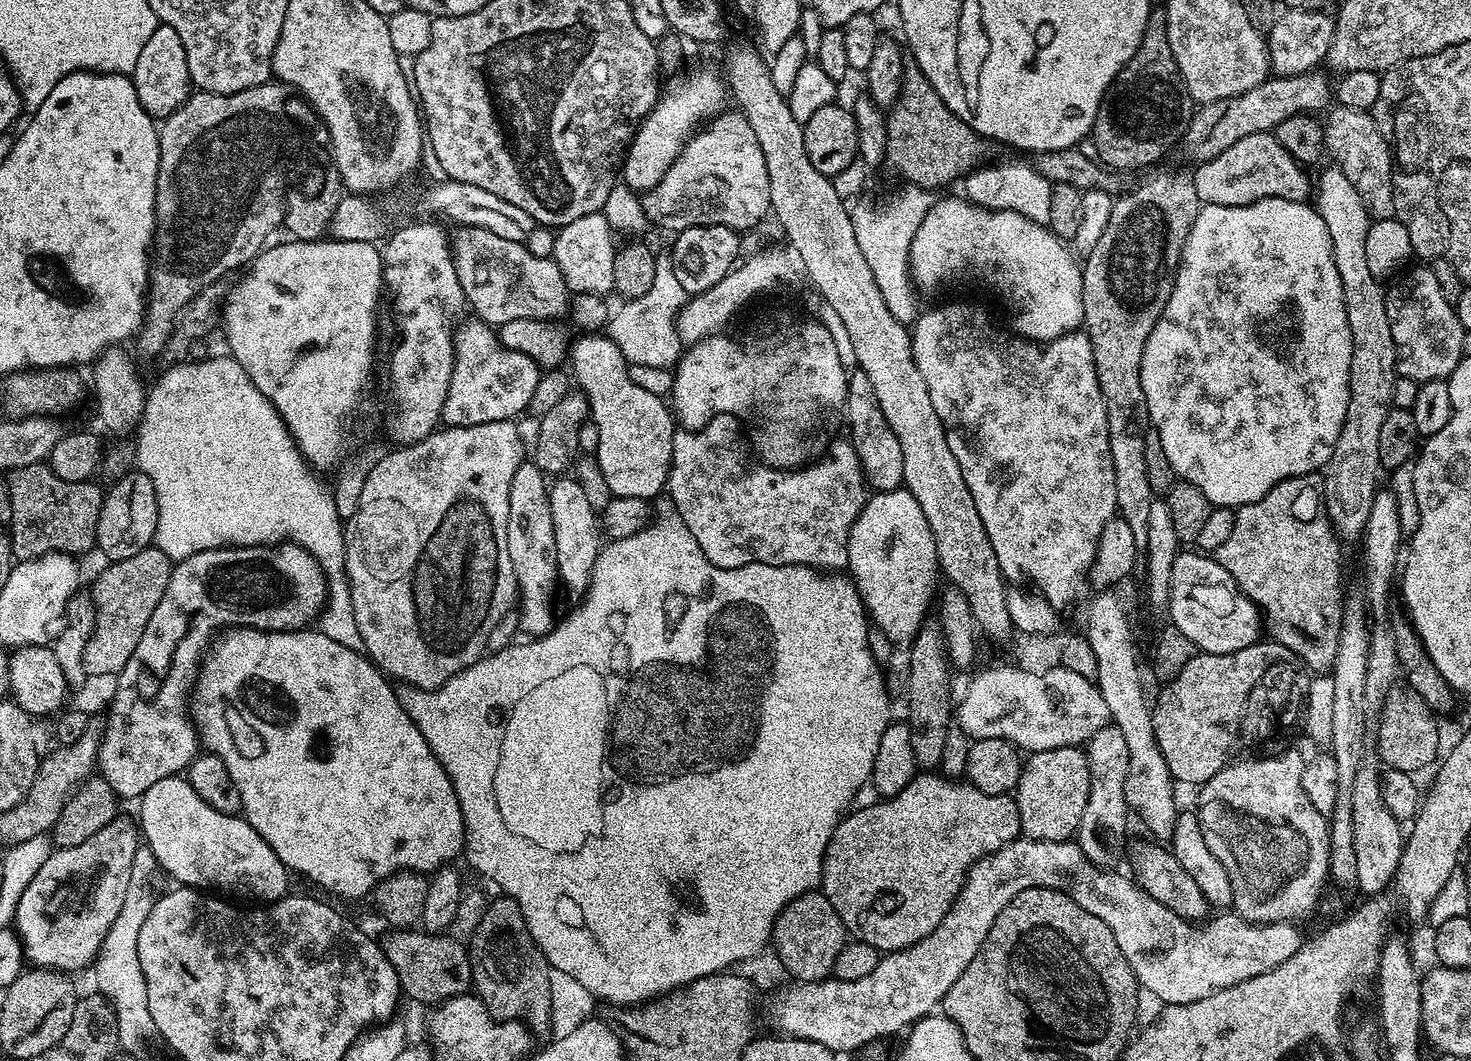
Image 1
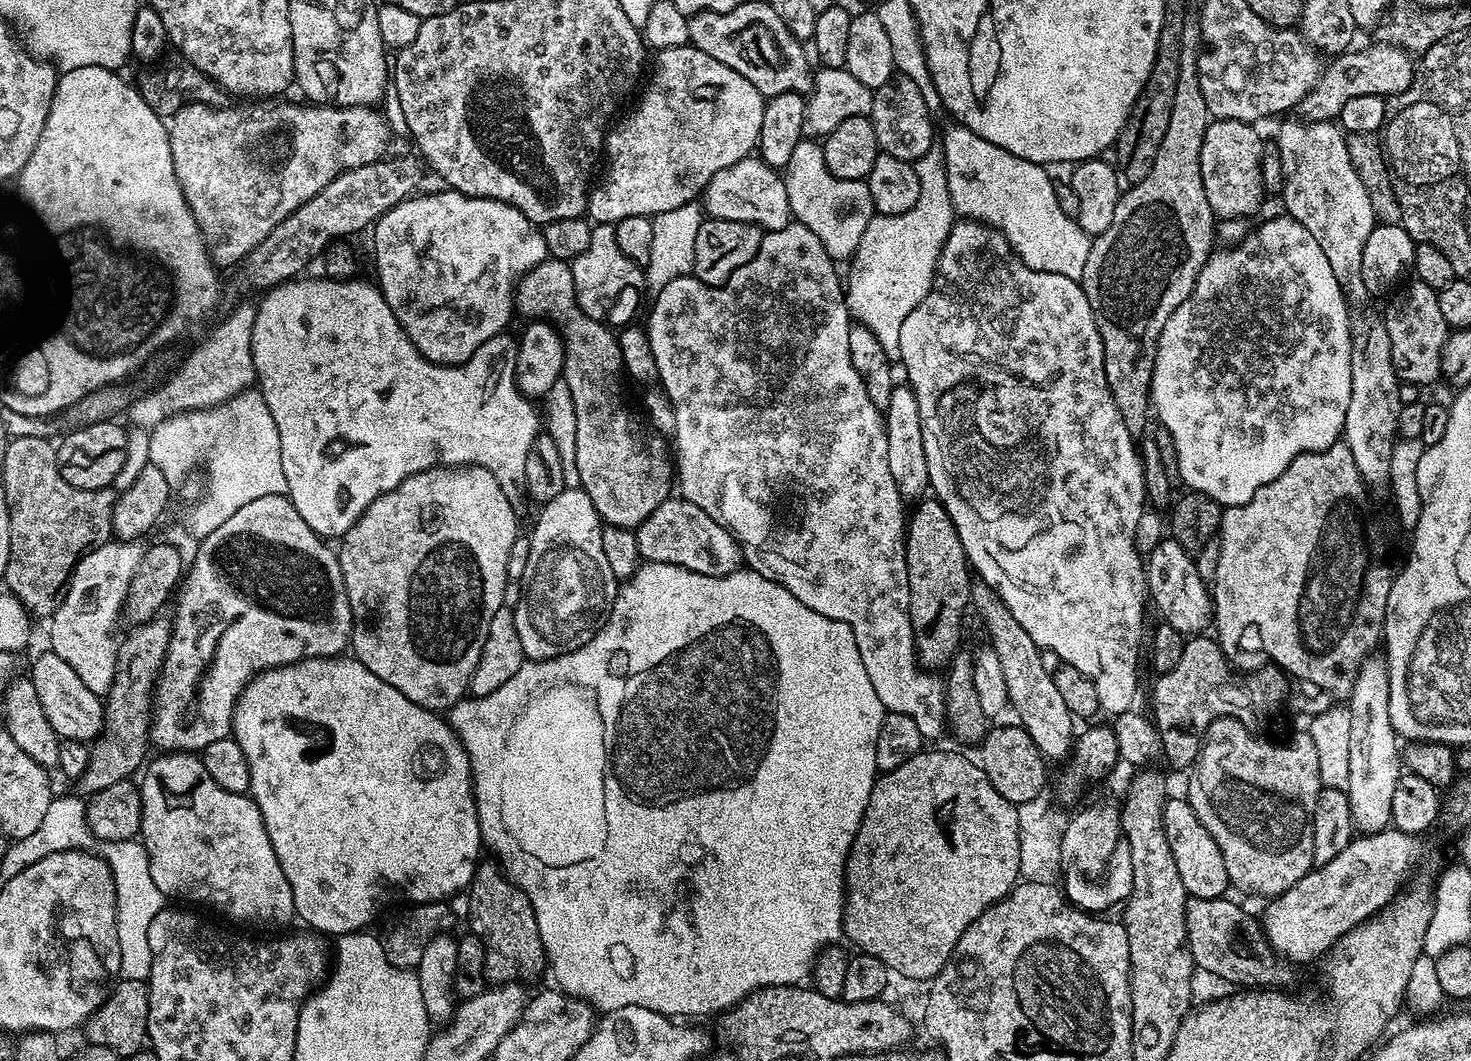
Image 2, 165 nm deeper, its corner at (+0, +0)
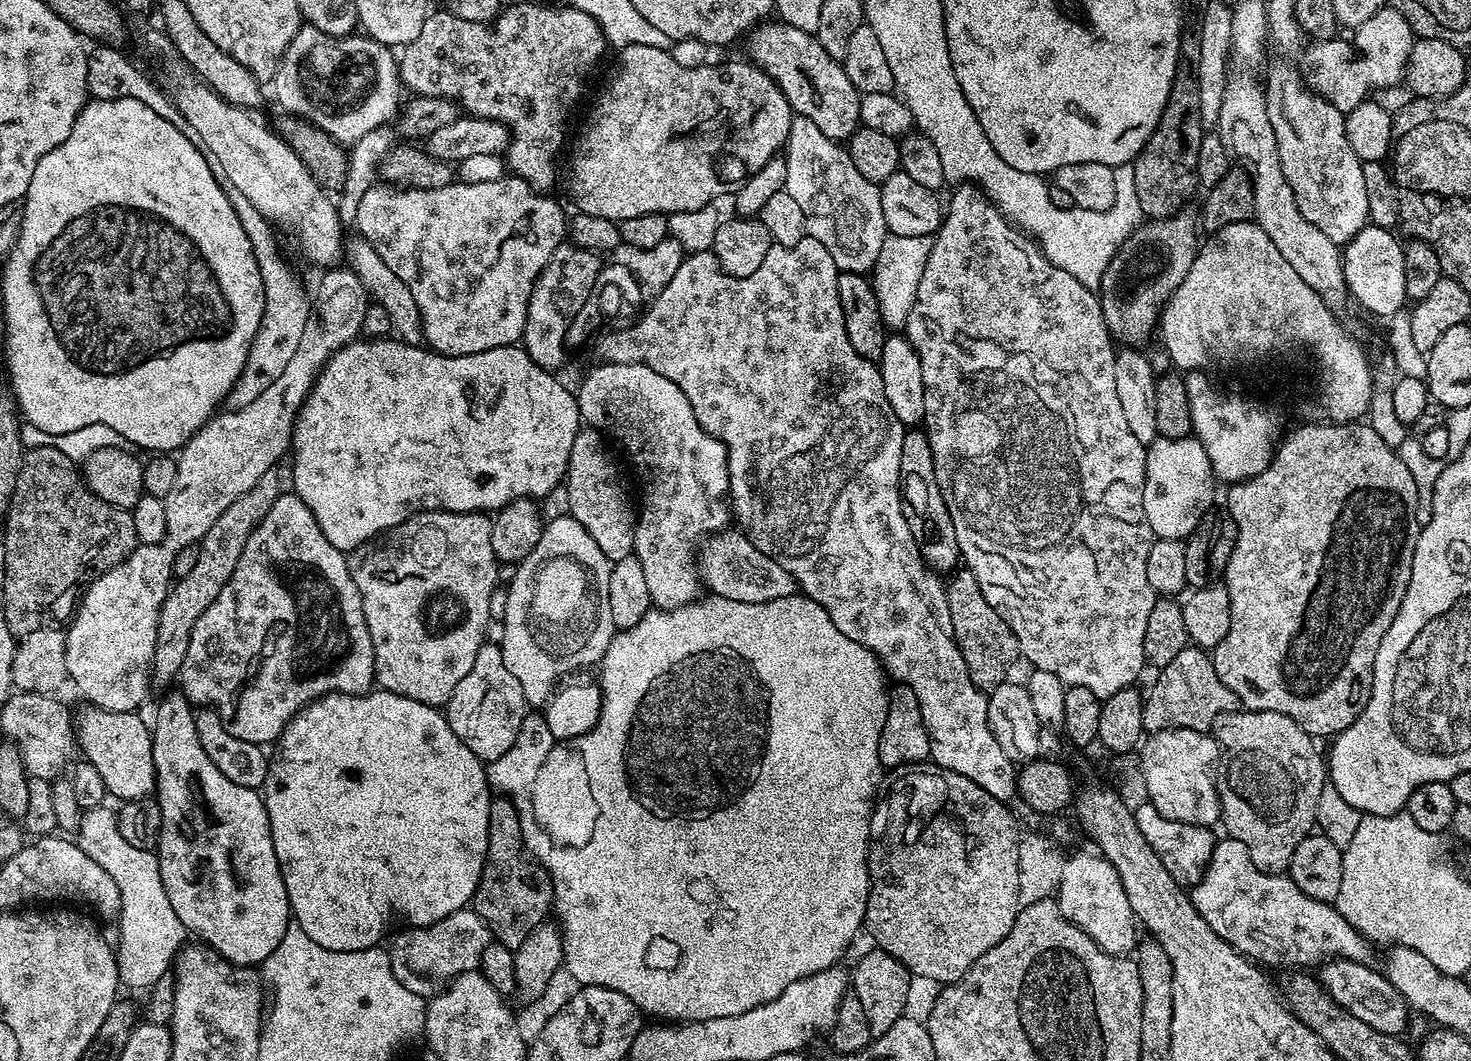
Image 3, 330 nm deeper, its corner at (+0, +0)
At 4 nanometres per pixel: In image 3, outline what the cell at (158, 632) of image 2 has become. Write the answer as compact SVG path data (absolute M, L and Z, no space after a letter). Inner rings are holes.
M284 462L270 466L270 470L266 470L266 474L262 474L262 478L258 478L258 482L250 486L250 490L242 494L242 498L230 502L230 506L222 510L218 522L214 522L214 526L210 526L210 530L206 530L206 534L198 541L200 549L198 562L194 562L190 574L179 577L169 587L168 597L164 599L160 607L156 627L156 649L150 673L155 687L157 684L160 690L167 689L171 685L168 683L171 680L173 683L179 677L182 662L186 658L186 650L190 650L190 634L198 618L202 618L206 606L210 606L210 602L218 598L222 586L230 582L230 574L234 574L238 566L238 558L242 558L242 550L250 534L256 529L260 520L270 512L270 506L274 506L274 502L278 502L280 496L292 491L291 467Z

